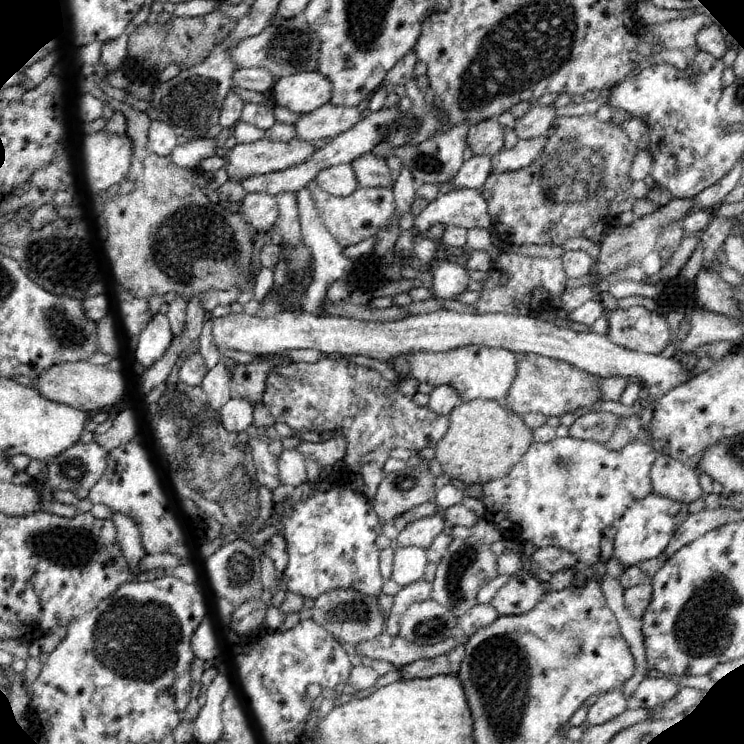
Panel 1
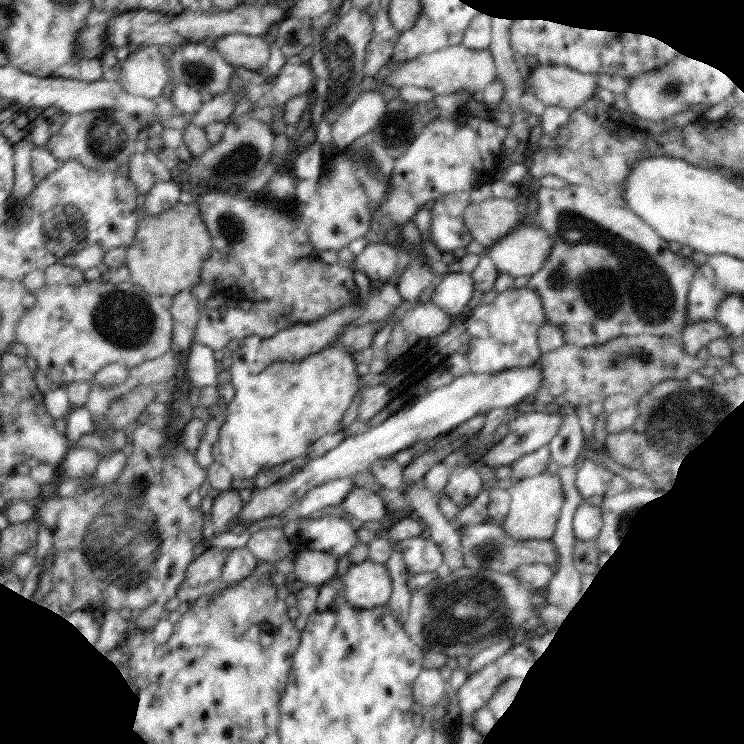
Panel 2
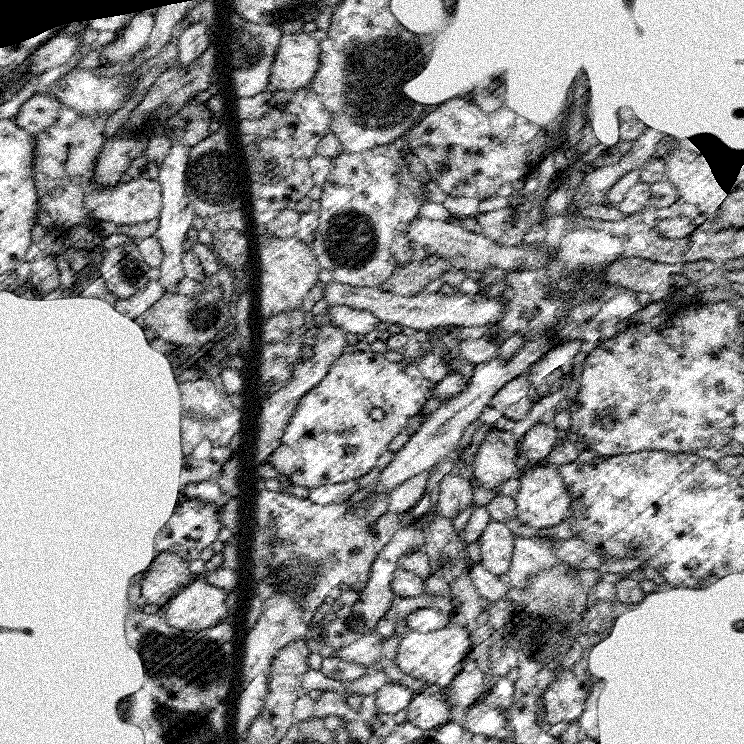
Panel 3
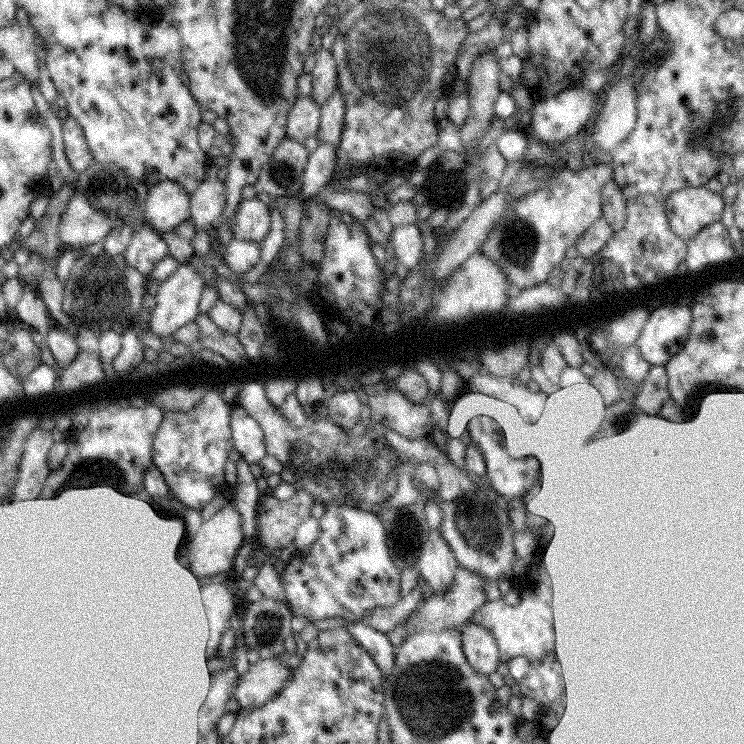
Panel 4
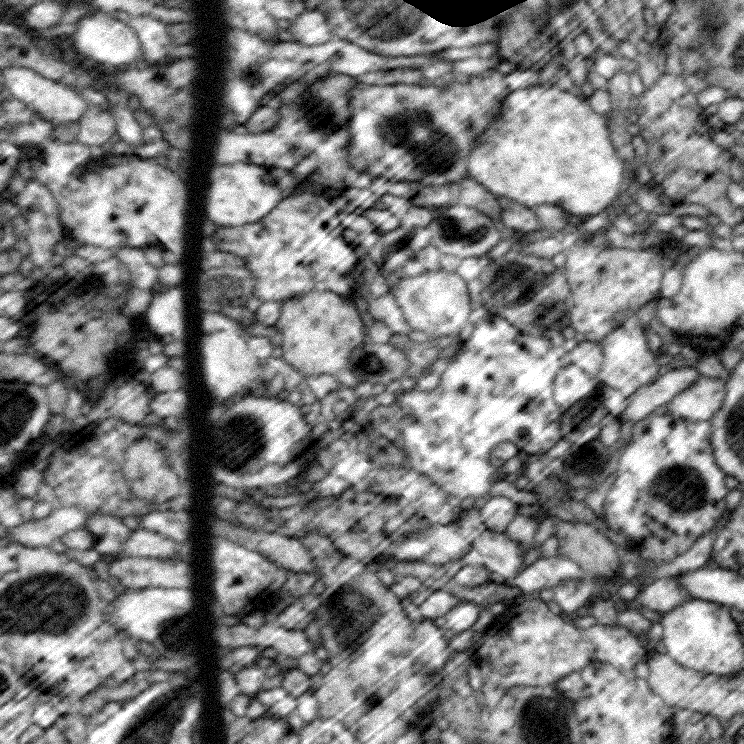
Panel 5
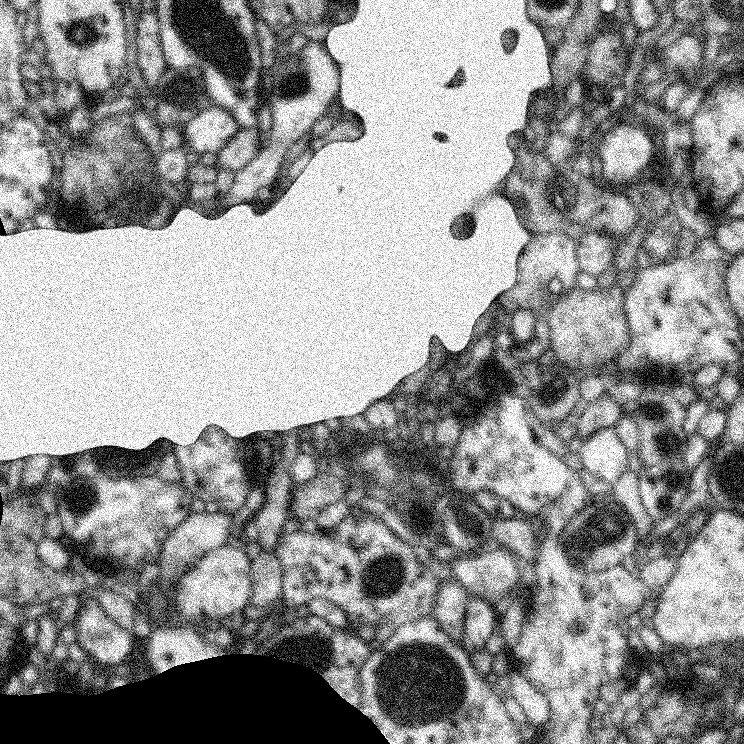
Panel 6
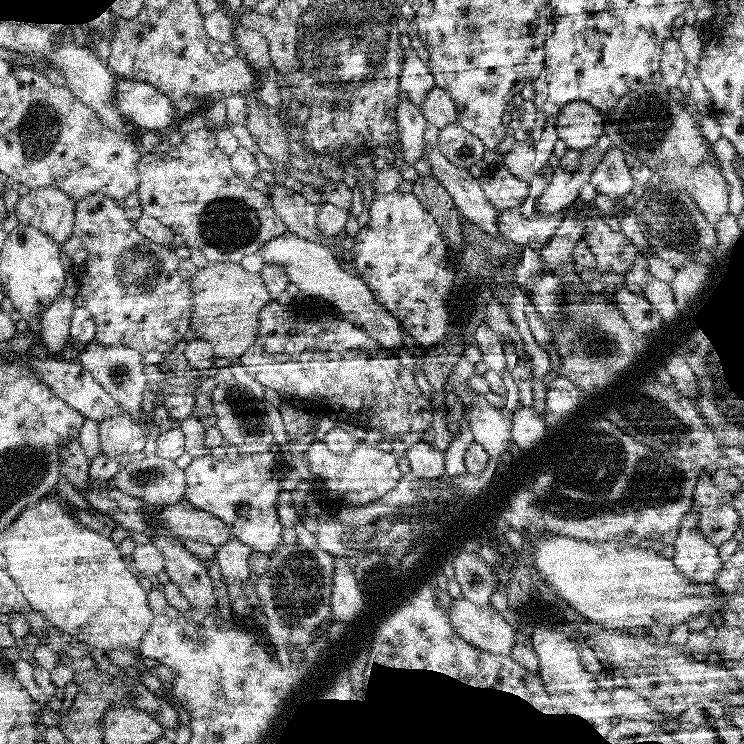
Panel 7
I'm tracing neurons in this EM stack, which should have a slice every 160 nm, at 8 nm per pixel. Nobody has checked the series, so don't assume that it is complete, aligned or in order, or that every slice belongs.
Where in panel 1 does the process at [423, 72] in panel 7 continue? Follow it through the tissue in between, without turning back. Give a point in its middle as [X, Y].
[537, 120]

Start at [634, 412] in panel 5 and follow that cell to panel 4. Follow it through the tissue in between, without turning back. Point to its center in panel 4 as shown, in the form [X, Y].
[478, 649]

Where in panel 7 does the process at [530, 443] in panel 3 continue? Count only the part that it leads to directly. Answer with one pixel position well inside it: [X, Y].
[522, 160]

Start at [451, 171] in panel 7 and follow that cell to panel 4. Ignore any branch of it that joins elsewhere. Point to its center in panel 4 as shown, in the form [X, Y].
[319, 168]

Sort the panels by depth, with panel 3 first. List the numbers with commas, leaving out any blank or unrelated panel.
3, 2, 7, 4, 1, 6, 5

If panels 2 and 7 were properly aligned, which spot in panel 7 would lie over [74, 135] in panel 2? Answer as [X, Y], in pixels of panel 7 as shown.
[90, 360]

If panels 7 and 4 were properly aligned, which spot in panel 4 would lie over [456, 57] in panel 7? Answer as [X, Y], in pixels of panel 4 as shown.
[279, 78]

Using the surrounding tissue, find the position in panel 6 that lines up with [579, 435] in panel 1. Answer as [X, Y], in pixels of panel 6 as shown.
[651, 264]

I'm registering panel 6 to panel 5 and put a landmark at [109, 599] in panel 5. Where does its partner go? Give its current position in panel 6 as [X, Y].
[342, 10]

